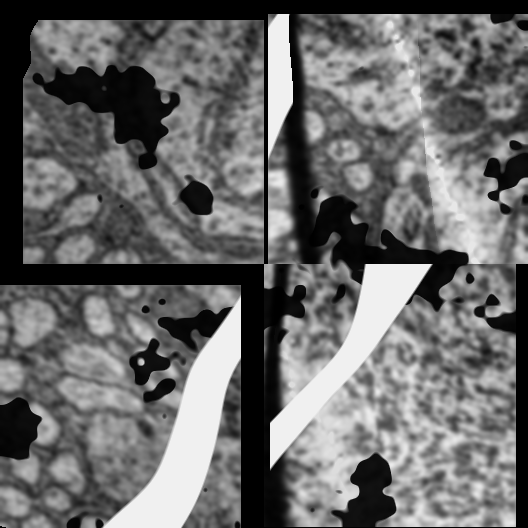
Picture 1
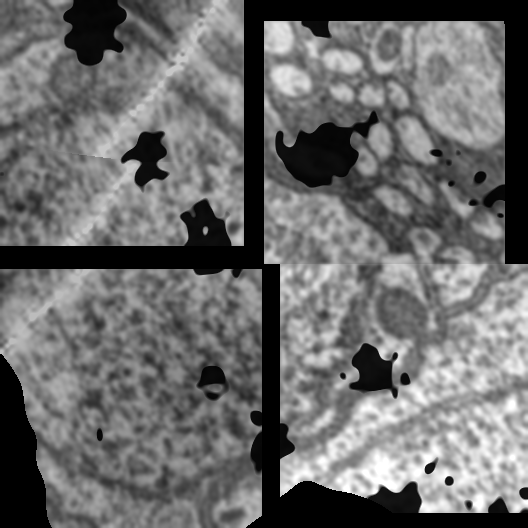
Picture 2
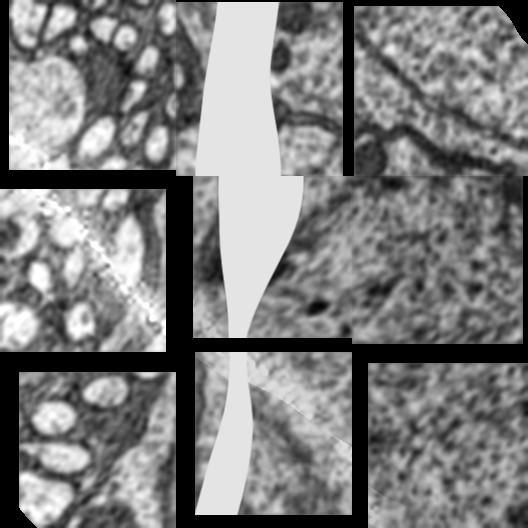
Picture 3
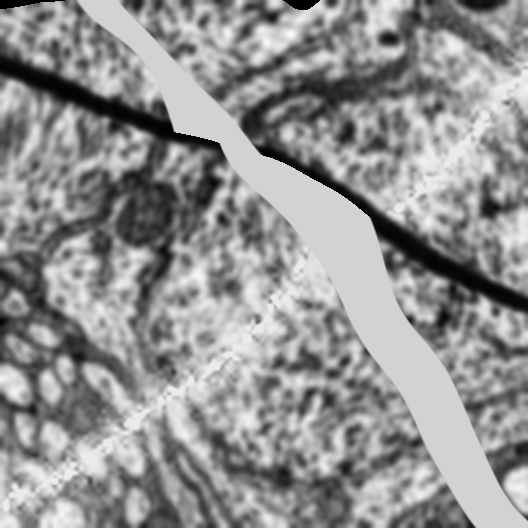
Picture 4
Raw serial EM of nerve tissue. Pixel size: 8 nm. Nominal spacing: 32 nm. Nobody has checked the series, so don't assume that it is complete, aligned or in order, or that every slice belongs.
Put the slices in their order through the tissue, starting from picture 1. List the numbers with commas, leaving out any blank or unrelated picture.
1, 3, 4, 2

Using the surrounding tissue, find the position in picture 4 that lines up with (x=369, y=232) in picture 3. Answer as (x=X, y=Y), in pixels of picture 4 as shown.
(x=220, y=252)

